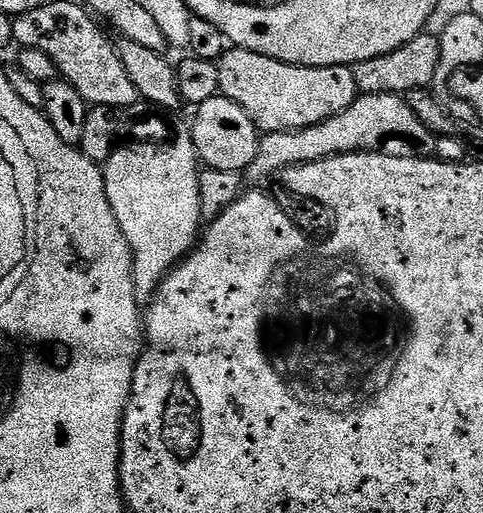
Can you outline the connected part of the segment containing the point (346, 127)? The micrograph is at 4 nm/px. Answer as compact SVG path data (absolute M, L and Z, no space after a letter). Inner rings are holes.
M367 93L334 117L312 125L310 129L299 129L287 133L265 133L258 140L257 154L247 170L247 176L253 183L265 183L283 169L295 165L304 165L307 161L318 161L320 157L335 157L339 153L359 153L373 151L384 143L388 137L402 137L413 141L418 154L432 158L437 151L437 137L415 115L404 96L396 93ZM269 177L269 178L268 178ZM266 180L266 181L265 181Z

